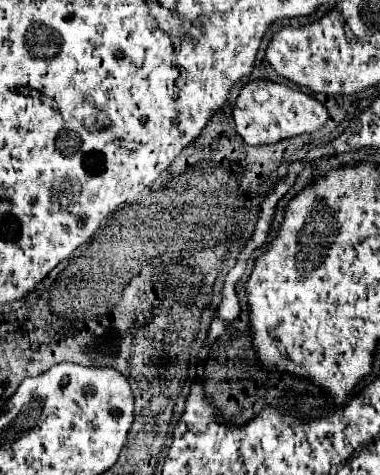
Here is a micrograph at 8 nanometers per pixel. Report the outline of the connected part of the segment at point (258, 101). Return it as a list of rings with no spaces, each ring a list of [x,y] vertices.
[[[267,79],[249,81],[239,91],[233,105],[235,129],[247,145],[269,145],[293,135],[311,133],[323,127],[327,119],[329,119],[327,109],[317,99],[305,95],[299,89],[291,89],[287,85],[279,85]]]

